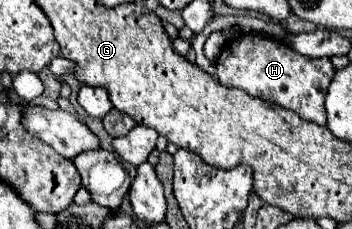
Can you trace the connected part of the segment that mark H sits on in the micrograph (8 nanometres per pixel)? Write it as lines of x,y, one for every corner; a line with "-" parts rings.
241,34
223,46
223,52
215,66
221,84
231,88
241,88
255,98
297,112
303,120
325,126
327,114
323,102
325,102
327,86
335,74
331,60
303,56
299,52
293,52
287,44
273,38
265,38
257,34

